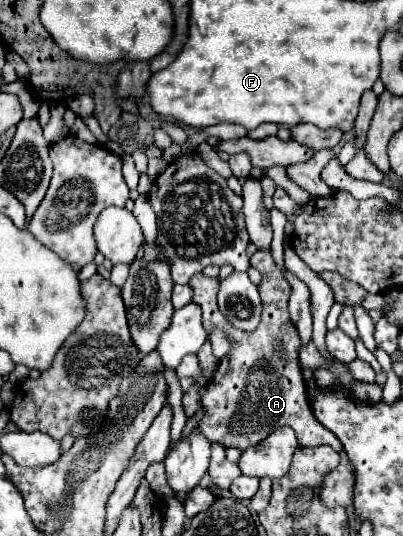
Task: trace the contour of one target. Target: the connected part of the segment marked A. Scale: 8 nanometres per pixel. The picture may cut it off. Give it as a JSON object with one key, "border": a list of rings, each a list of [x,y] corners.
{"border":[[[269,249],[257,251],[251,257],[251,263],[263,275],[263,281],[259,285],[259,293],[263,299],[263,315],[255,331],[239,331],[221,315],[217,307],[219,279],[211,279],[211,277],[205,277],[203,273],[197,273],[189,281],[189,287],[193,289],[193,303],[197,303],[203,311],[203,327],[207,331],[211,331],[213,327],[221,327],[231,335],[235,343],[233,351],[219,361],[219,369],[215,377],[203,389],[205,415],[199,421],[197,429],[211,443],[221,443],[223,447],[237,447],[241,451],[261,443],[271,431],[283,425],[289,425],[297,433],[299,445],[303,447],[331,445],[335,451],[339,451],[341,463],[333,473],[325,477],[321,501],[325,501],[329,507],[337,507],[337,505],[347,507],[353,503],[353,467],[347,461],[347,455],[343,453],[339,439],[331,431],[327,431],[321,423],[317,423],[311,411],[305,381],[301,371],[297,369],[299,335],[287,311],[291,287],[283,275],[283,269],[275,265]]]}

